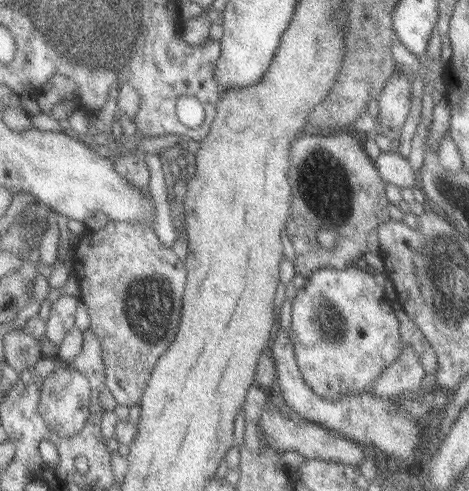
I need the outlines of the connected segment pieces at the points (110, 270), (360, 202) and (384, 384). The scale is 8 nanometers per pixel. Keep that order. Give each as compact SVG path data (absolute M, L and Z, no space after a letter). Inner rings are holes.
M106 220L104 224L93 226L92 232L78 235L77 240L72 244L72 269L75 272L76 282L78 283L79 302L86 306L89 317L88 329L95 335L99 341L101 349L101 359L103 359L103 377L105 378L105 388L107 392L113 397L113 402L119 406L135 406L138 404L141 392L145 388L145 383L149 379L151 370L157 362L157 358L167 348L170 340L173 338L174 332L178 325L178 318L181 306L182 294L184 291L184 284L186 279L186 268L183 262L173 253L171 248L162 245L155 236L153 229L147 223L136 223L133 221L109 221Z
M319 131L313 134L299 134L289 145L287 183L291 200L287 222L284 222L285 234L289 237L294 257L292 265L294 272L306 277L313 270L324 268L342 269L354 266L357 257L365 252L378 254L378 226L387 221L387 207L390 203L384 195L384 183L380 180L373 161L367 157L364 149L356 138L346 132L321 136ZM316 229L336 232L336 242L333 248L321 247L316 239Z
M401 348L397 359L389 364L369 388L371 396L377 399L395 399L404 393L413 395L419 390L425 376L423 366L419 365L412 348Z

